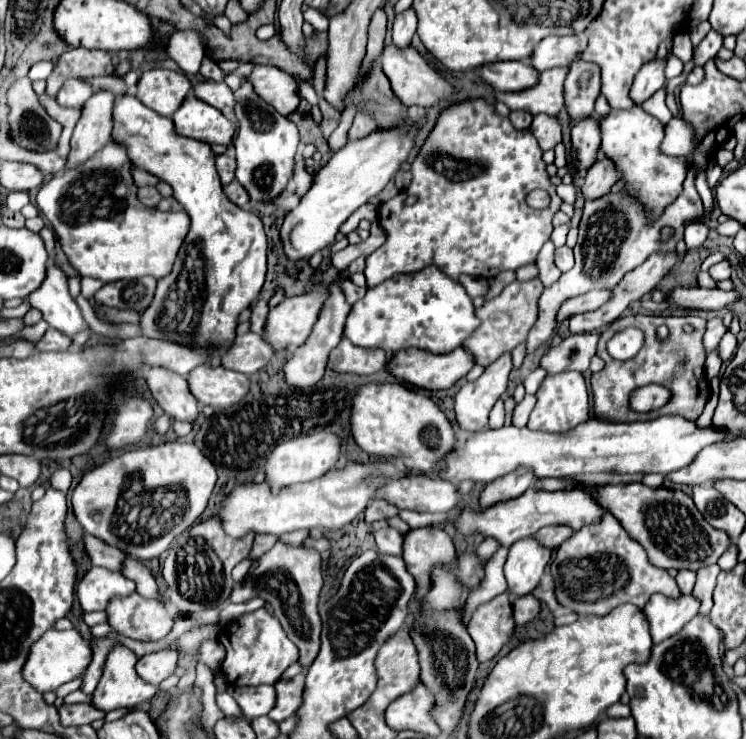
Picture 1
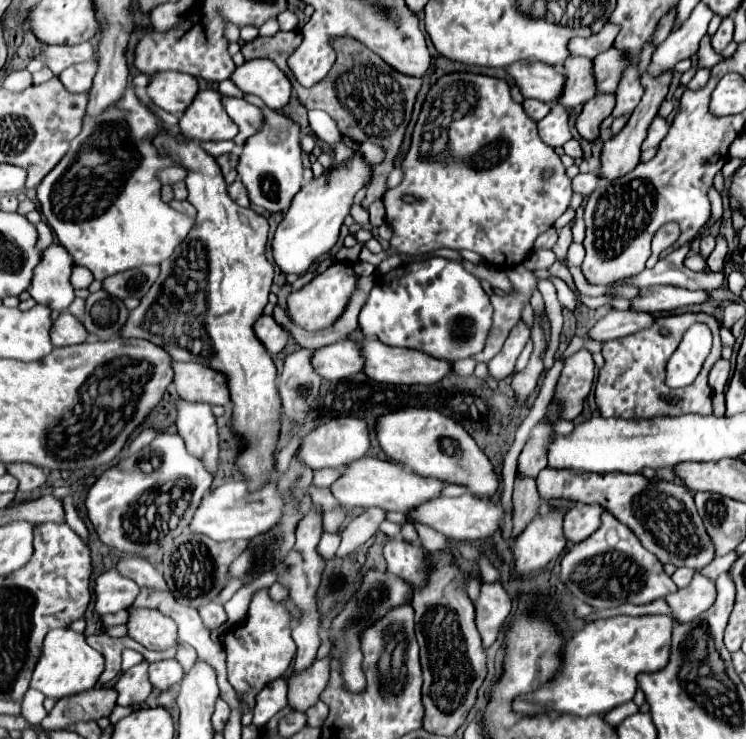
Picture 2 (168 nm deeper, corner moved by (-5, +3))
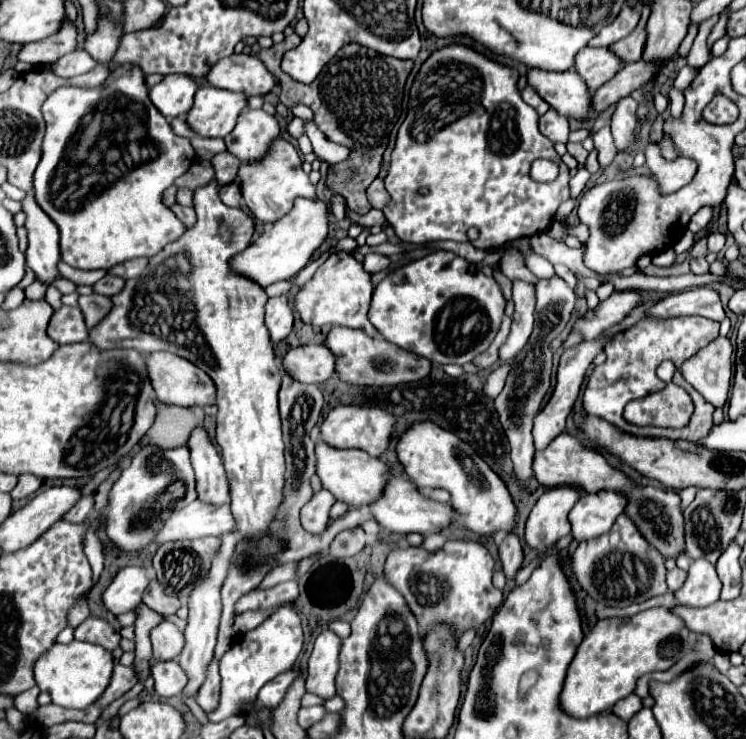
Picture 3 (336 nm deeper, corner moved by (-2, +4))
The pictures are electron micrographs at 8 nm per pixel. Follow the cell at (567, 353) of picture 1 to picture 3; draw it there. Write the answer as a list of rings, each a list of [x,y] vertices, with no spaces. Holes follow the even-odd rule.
[[[697,286],[691,290],[683,290],[677,294],[669,294],[657,306],[653,306],[647,316],[653,318],[673,318],[673,316],[705,316],[721,322],[725,318],[725,310],[721,306],[717,290],[711,286]]]

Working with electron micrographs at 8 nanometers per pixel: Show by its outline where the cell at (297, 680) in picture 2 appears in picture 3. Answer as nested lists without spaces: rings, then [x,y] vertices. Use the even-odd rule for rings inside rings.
[[[323,630],[313,646],[311,658],[309,658],[309,670],[307,670],[307,692],[313,692],[321,698],[333,698],[335,696],[335,676],[339,670],[339,650],[341,650],[341,638],[331,632]]]

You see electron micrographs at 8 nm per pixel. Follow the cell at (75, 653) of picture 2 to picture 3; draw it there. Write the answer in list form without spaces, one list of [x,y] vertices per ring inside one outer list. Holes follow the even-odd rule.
[[[73,640],[71,644],[55,642],[55,646],[47,650],[47,654],[39,658],[39,662],[35,662],[35,682],[43,692],[49,692],[53,704],[61,708],[83,710],[101,698],[101,694],[109,686],[111,670],[113,656],[109,650],[103,650],[101,646],[79,640]]]

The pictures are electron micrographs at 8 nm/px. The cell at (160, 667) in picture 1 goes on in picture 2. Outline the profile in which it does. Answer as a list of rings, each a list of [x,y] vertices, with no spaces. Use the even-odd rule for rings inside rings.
[[[162,659],[162,661],[154,661],[150,663],[150,683],[154,687],[158,687],[160,691],[170,689],[172,685],[178,685],[184,677],[184,669],[176,659]]]

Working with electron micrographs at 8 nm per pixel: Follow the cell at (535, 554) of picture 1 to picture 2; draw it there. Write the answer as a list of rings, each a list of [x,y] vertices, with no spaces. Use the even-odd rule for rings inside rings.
[[[536,515],[530,525],[514,539],[512,557],[514,571],[528,575],[542,571],[550,561],[564,551],[566,539],[562,535],[562,515]]]

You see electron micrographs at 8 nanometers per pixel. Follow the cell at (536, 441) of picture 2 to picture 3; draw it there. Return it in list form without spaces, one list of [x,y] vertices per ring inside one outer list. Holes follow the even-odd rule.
[[[613,336],[609,338],[593,338],[593,340],[583,340],[571,348],[567,348],[561,356],[559,362],[559,370],[557,370],[557,386],[553,390],[551,400],[547,402],[547,406],[535,416],[535,426],[533,426],[533,438],[535,438],[535,450],[543,450],[543,446],[547,446],[547,442],[551,442],[557,434],[561,434],[565,430],[565,418],[569,416],[569,412],[573,410],[573,404],[579,396],[579,388],[583,382],[583,376],[589,368],[589,364],[593,362],[593,358],[603,352],[603,348],[613,340]]]

